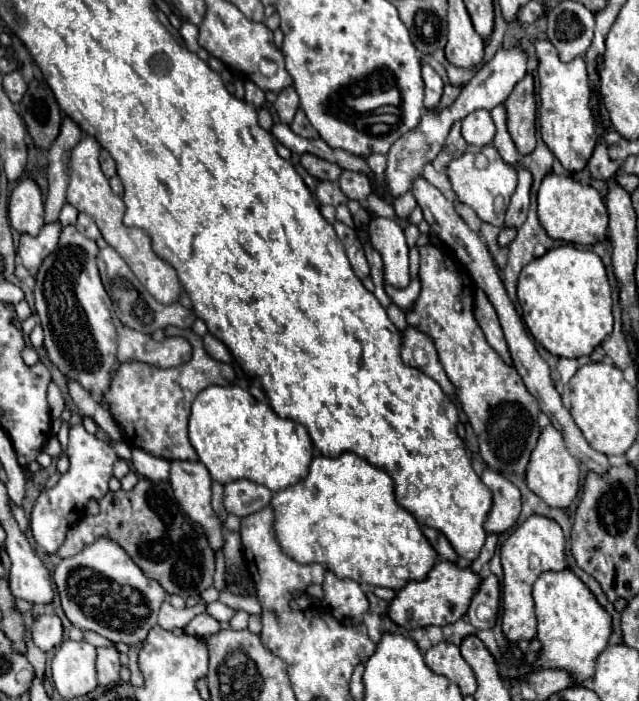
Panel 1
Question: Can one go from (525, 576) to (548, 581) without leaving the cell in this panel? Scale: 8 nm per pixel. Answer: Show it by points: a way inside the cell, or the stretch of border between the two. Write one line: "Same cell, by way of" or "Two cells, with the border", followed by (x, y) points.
Two cells, with the border (536, 637), (538, 622), (532, 597), (533, 584), (543, 572), (564, 570), (566, 567)

